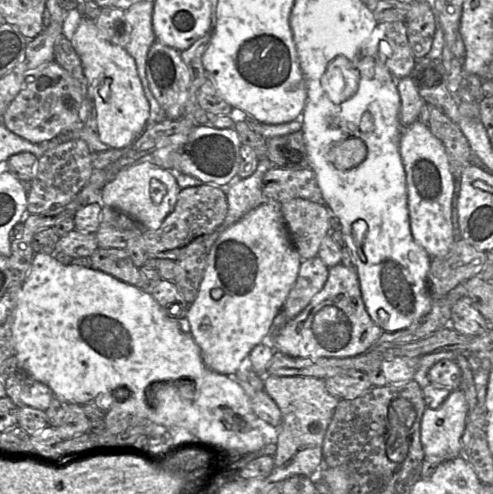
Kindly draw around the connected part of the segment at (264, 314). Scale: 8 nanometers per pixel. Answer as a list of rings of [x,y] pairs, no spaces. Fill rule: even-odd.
[[[273,202],[251,210],[219,235],[208,251],[197,296],[186,315],[189,334],[209,369],[235,375],[251,350],[269,341],[271,325],[296,281],[301,261],[279,205]]]

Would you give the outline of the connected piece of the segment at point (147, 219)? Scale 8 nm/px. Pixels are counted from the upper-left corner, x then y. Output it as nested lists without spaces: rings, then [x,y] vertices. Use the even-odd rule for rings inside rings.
[[[149,162],[124,168],[101,189],[102,203],[125,213],[144,230],[155,230],[175,207],[181,189],[175,173]]]

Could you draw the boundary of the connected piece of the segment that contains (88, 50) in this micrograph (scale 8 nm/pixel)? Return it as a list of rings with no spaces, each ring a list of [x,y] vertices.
[[[82,16],[69,40],[78,55],[86,79],[87,97],[95,108],[97,134],[114,149],[130,146],[148,125],[149,102],[144,94],[136,63],[125,48],[109,42],[95,24]]]

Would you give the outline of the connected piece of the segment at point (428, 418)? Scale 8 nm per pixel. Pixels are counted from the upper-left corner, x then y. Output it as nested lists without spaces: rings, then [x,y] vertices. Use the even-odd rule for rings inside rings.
[[[461,389],[451,391],[439,408],[424,410],[420,440],[425,459],[441,463],[460,457],[468,413],[468,403]]]

